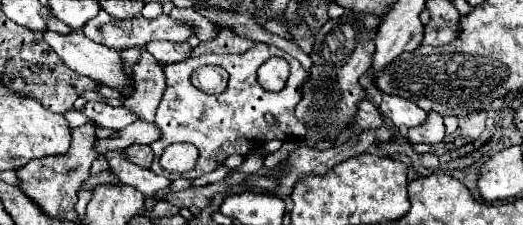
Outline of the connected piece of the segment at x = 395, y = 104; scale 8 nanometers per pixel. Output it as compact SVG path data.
M388 94L382 96L380 110L388 120L392 120L394 126L398 126L404 132L424 124L428 118L428 114L420 110L420 106L416 106L412 100L404 100L404 98L388 96Z

